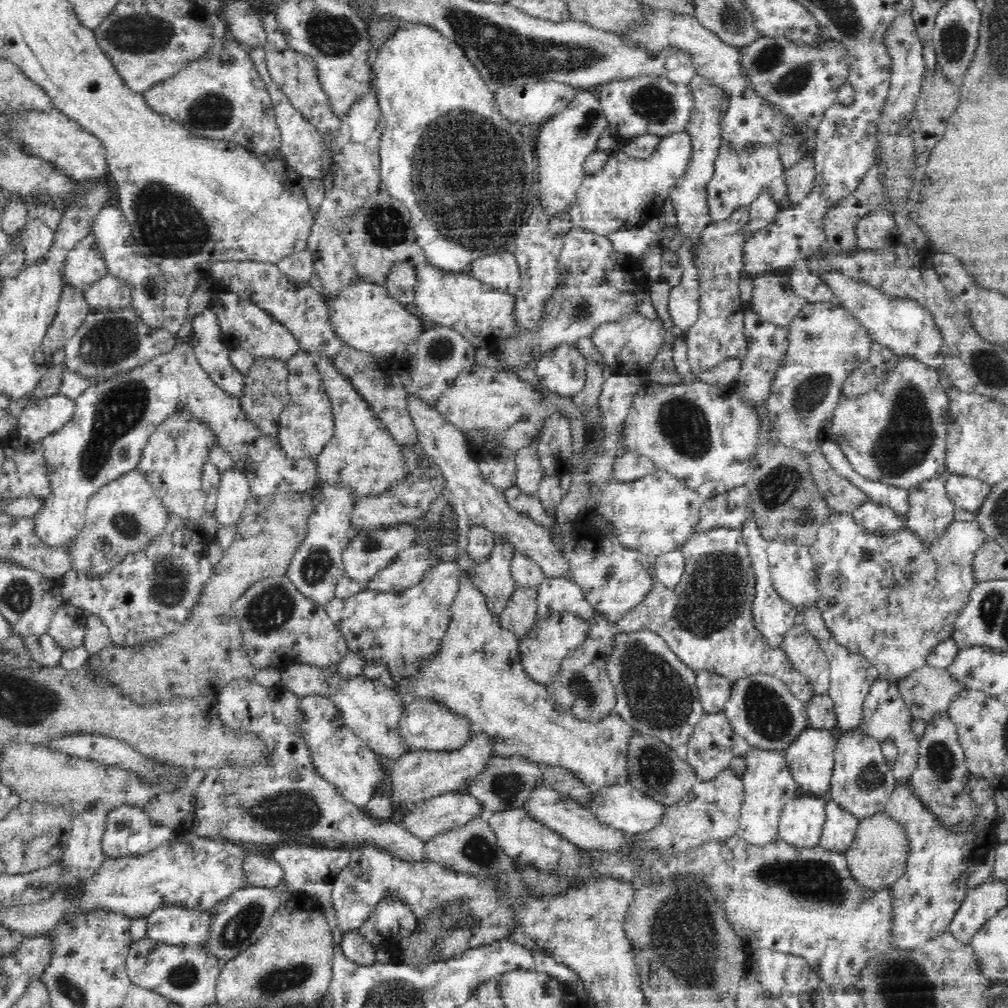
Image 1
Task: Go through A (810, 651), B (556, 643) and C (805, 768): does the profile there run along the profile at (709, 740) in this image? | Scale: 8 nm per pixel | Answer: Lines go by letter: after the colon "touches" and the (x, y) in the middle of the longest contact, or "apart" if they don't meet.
A: apart
B: apart
C: apart

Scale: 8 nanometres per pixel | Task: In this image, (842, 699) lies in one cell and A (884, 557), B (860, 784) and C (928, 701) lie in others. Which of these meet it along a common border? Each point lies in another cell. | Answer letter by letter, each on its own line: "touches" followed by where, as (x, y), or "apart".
A: touches (843, 645)
B: touches (848, 730)
C: apart

